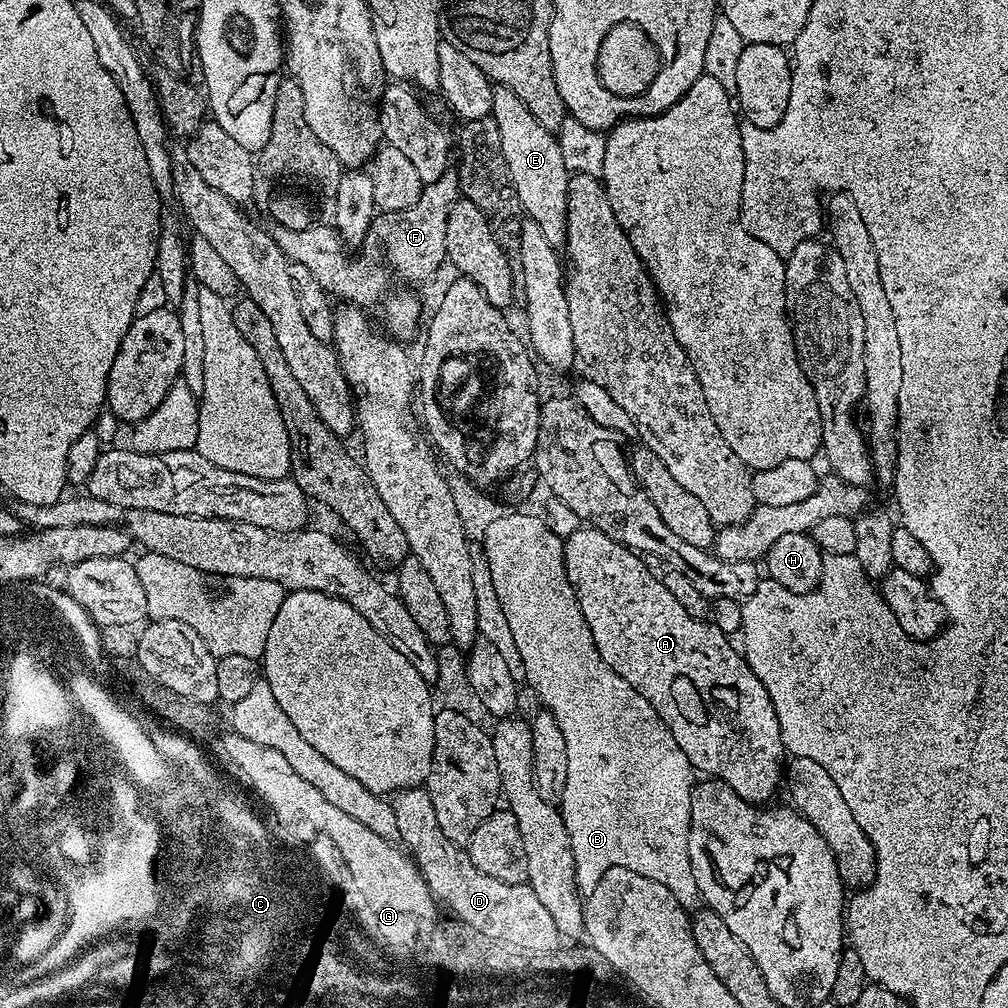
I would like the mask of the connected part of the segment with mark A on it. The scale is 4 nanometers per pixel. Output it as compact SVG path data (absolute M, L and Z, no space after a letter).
M591 526L577 528L574 534L570 534L564 540L564 565L568 581L576 591L576 600L580 603L580 609L586 618L586 626L594 638L594 646L598 650L598 654L602 654L606 666L610 666L623 680L630 682L630 686L634 686L638 690L638 694L642 694L642 698L646 698L646 702L650 702L650 706L654 706L654 710L660 715L662 722L670 730L670 734L674 734L674 742L678 742L682 754L686 754L686 758L692 763L693 769L697 773L705 772L705 777L722 781L726 786L730 786L730 790L734 790L734 794L738 794L749 802L771 801L768 799L771 798L776 783L781 783L784 774L786 753L778 726L778 714L774 710L774 702L770 702L770 694L766 694L766 686L762 686L758 674L754 674L754 670L750 670L741 649L737 645L735 648L724 637L725 629L707 619L692 616L684 609L682 602L678 602L678 598L674 598L674 594L670 594L670 590L666 590L663 579L659 575L652 576L651 570L643 562L645 563L637 553L626 547L625 544L620 544L605 532L600 532Z

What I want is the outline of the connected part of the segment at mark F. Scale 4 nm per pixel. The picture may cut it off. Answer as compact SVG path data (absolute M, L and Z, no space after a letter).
M450 170L438 178L438 182L424 185L420 201L401 212L393 212L387 217L384 232L370 231L364 235L364 243L359 249L360 256L347 256L346 245L340 239L331 223L313 222L308 229L288 230L279 226L271 229L272 238L291 263L306 266L314 274L314 282L322 286L329 297L340 299L365 310L371 304L379 305L385 299L384 275L388 268L384 265L384 247L392 255L392 260L413 280L420 284L428 280L446 260L446 218L450 218L450 206L461 199L460 177Z

